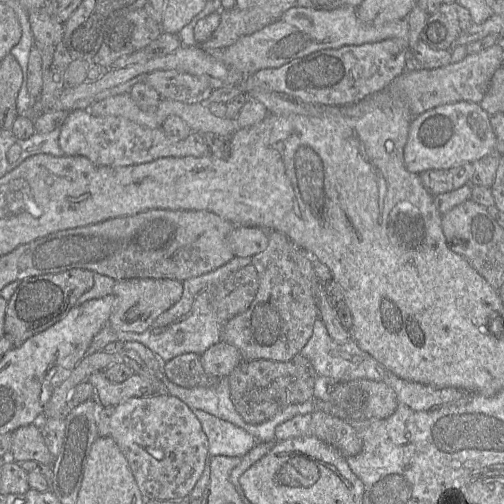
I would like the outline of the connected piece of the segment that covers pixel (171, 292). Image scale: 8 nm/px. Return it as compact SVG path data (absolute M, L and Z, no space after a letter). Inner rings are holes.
M129 279L115 283L112 294L114 304L108 325L115 332L142 333L155 319L179 301L183 293L181 281L173 279Z

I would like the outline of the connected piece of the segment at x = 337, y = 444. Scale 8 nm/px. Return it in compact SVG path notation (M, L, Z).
M322 411L311 413L309 434L333 446L344 457L362 450L362 440L349 423Z

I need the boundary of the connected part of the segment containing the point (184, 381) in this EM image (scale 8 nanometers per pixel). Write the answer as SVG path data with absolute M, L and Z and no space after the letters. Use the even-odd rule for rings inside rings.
M185 353L162 363L163 374L174 384L184 387L210 387L219 378L205 373L201 356L196 353Z

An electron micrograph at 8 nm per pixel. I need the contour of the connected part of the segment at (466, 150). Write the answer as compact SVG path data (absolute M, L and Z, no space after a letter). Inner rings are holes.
M459 101L428 110L411 121L404 147L404 163L408 171L421 174L432 169L449 169L472 162L495 151L496 135L490 116L479 103Z

